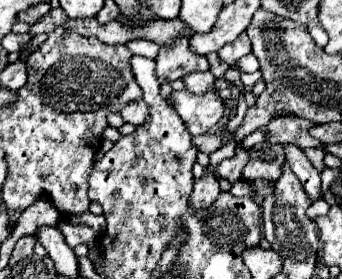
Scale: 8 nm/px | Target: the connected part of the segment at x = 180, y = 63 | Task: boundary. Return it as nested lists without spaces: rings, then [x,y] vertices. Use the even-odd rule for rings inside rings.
[[[180,38],[176,44],[160,48],[160,54],[156,58],[156,78],[160,84],[178,80],[198,70],[208,70],[208,60],[206,56],[200,56],[188,48],[188,38]]]

